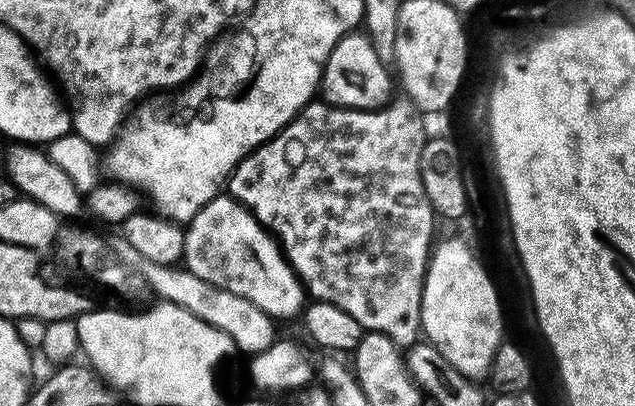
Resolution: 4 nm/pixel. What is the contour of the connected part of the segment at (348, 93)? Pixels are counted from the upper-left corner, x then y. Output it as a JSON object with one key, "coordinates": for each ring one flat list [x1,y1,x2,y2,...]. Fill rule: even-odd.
{"coordinates":[[351,32,336,44,336,48,330,53,330,59,326,62,326,69,322,71,321,93,325,101,344,106,347,110,376,110,383,109,392,98,392,82,389,69,383,65,378,56,376,48,370,43,370,39,362,32]]}

